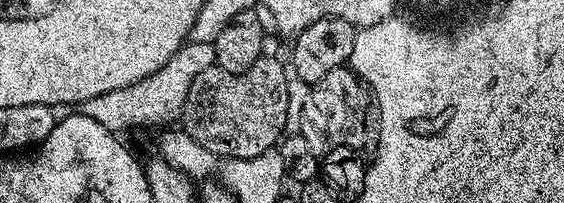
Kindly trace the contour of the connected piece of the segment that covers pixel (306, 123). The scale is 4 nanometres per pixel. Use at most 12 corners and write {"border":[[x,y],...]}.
{"border":[[347,65],[305,96],[298,132],[313,152],[362,144],[366,90]]}

